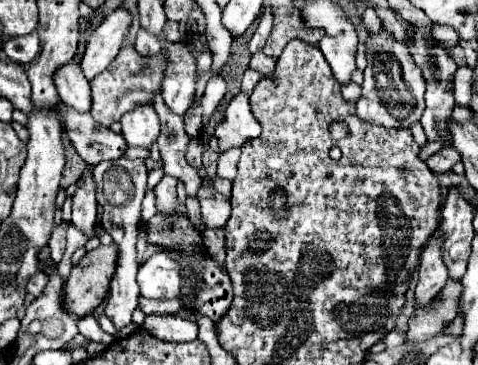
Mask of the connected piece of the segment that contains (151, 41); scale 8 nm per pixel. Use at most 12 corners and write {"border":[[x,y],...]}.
{"border":[[146,29],[136,35],[140,55],[154,55],[160,51],[160,37]]}

